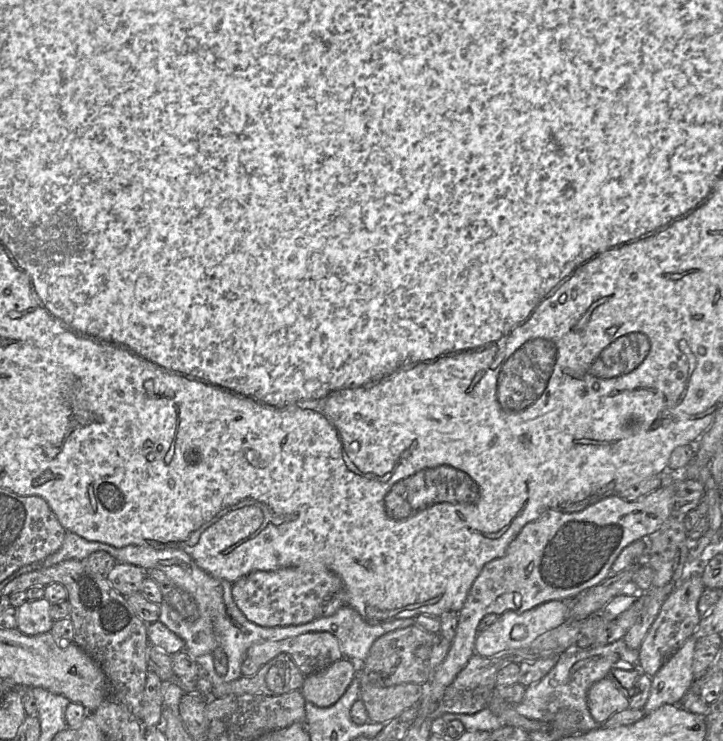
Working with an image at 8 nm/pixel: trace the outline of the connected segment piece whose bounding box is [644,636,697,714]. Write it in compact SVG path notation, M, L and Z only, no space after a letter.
M691 636L651 679L651 689L644 706L645 714L665 704L680 705L693 681L696 638Z

